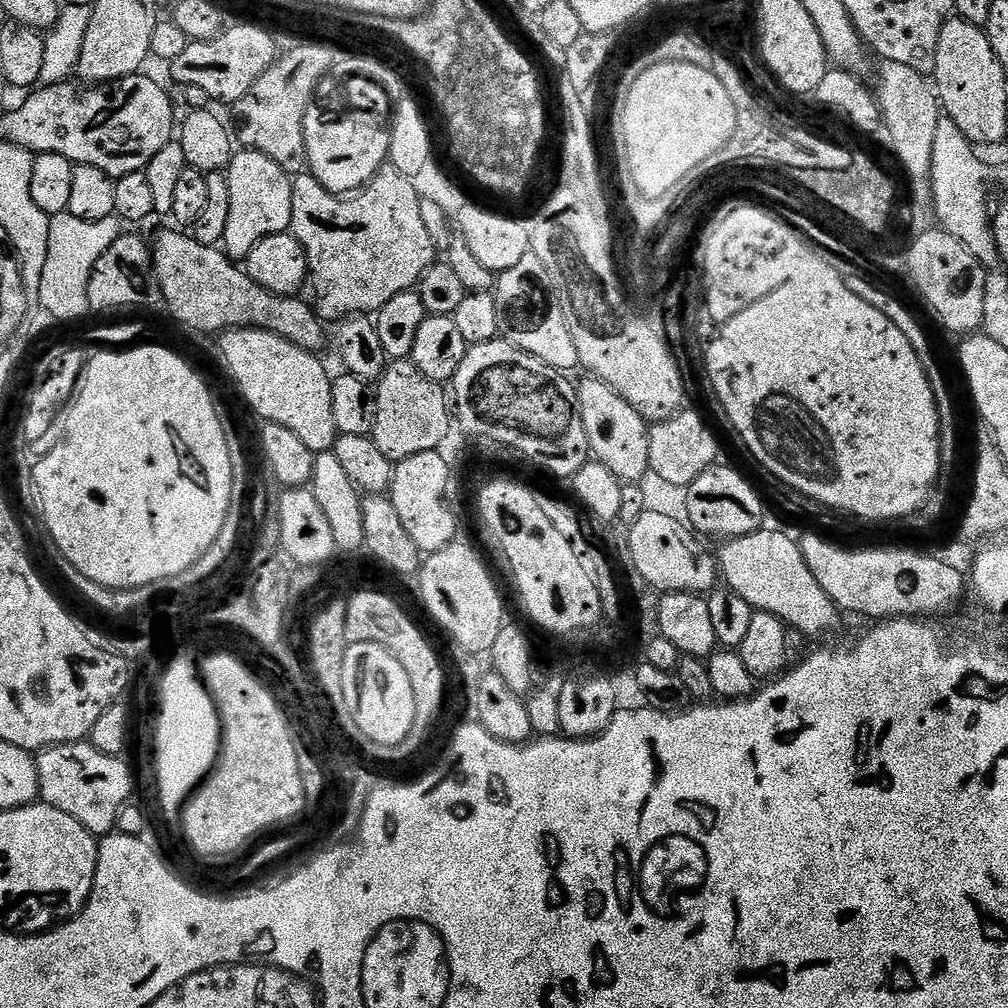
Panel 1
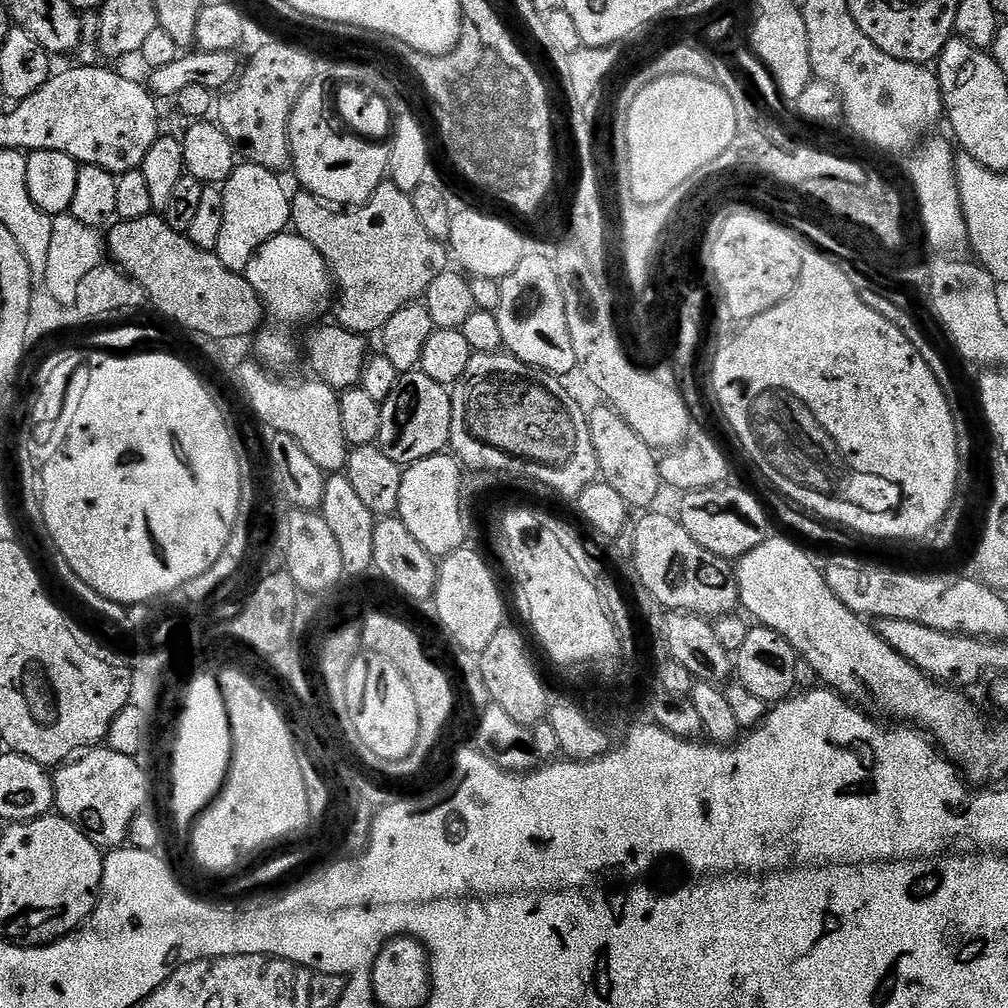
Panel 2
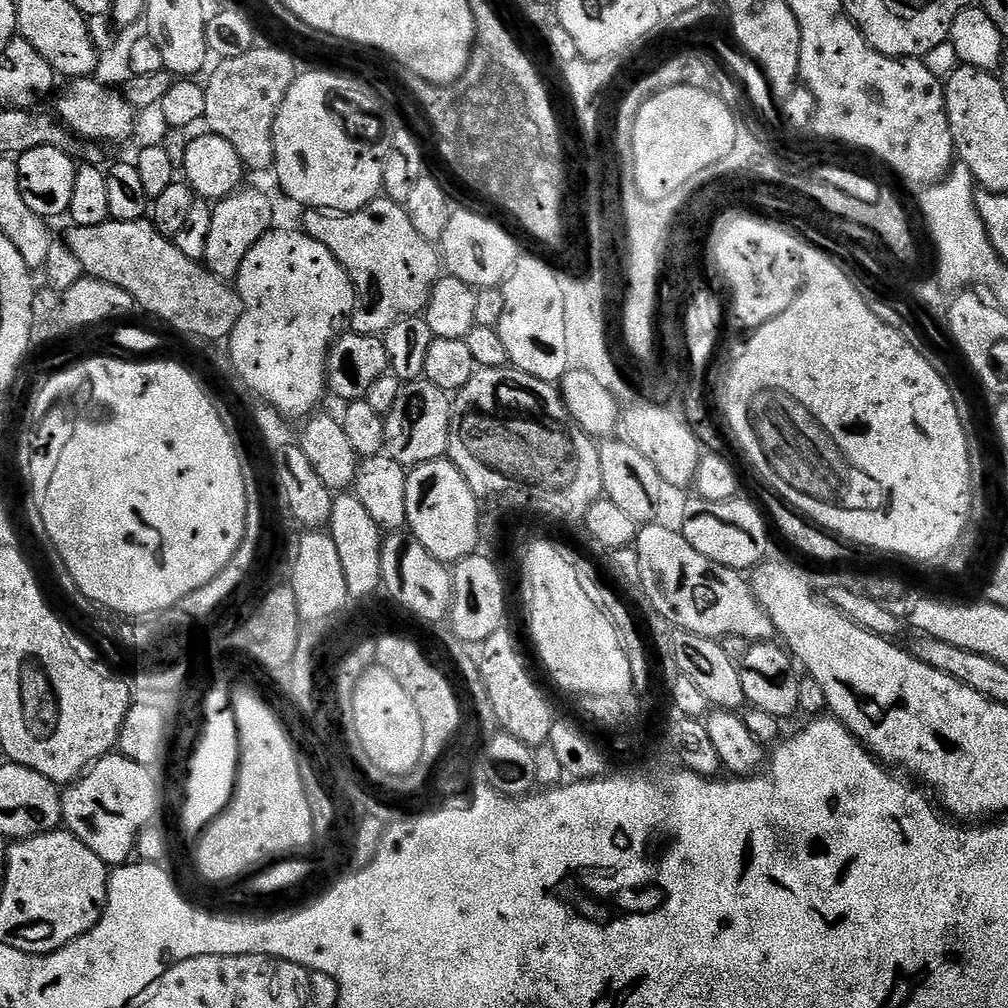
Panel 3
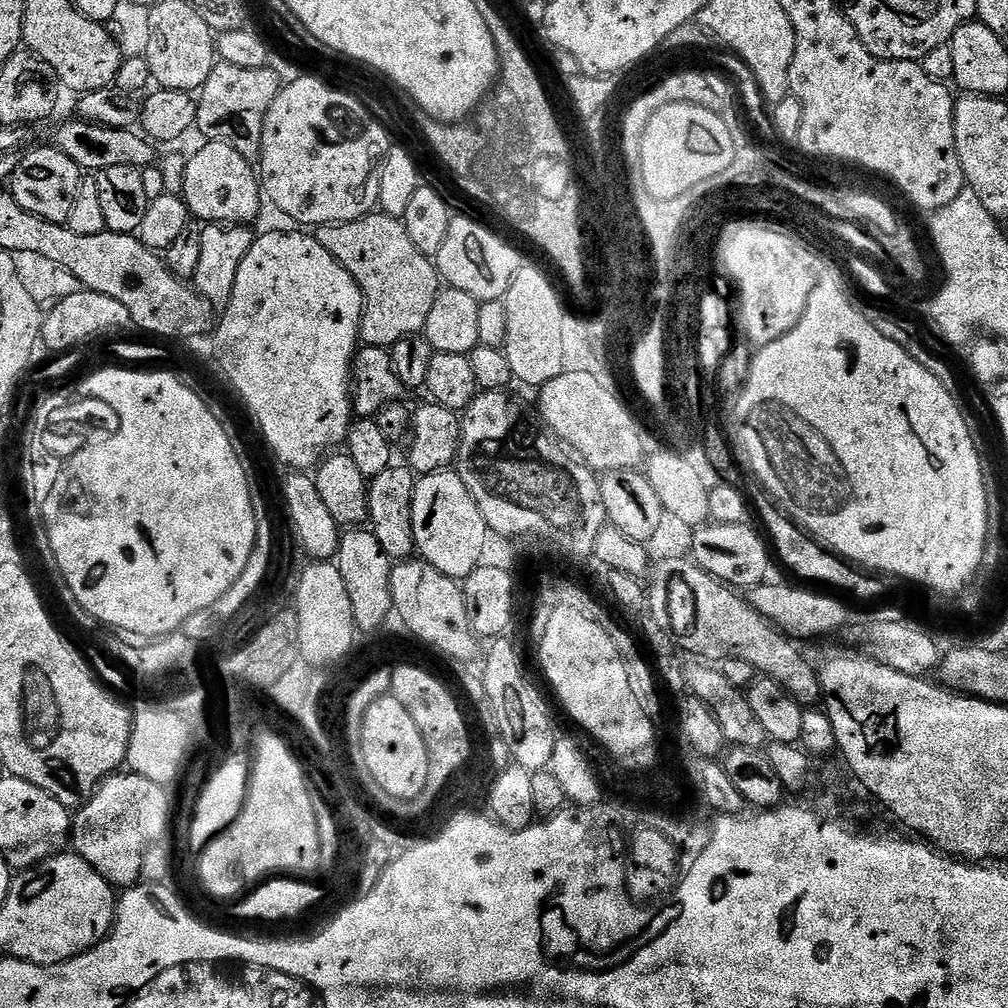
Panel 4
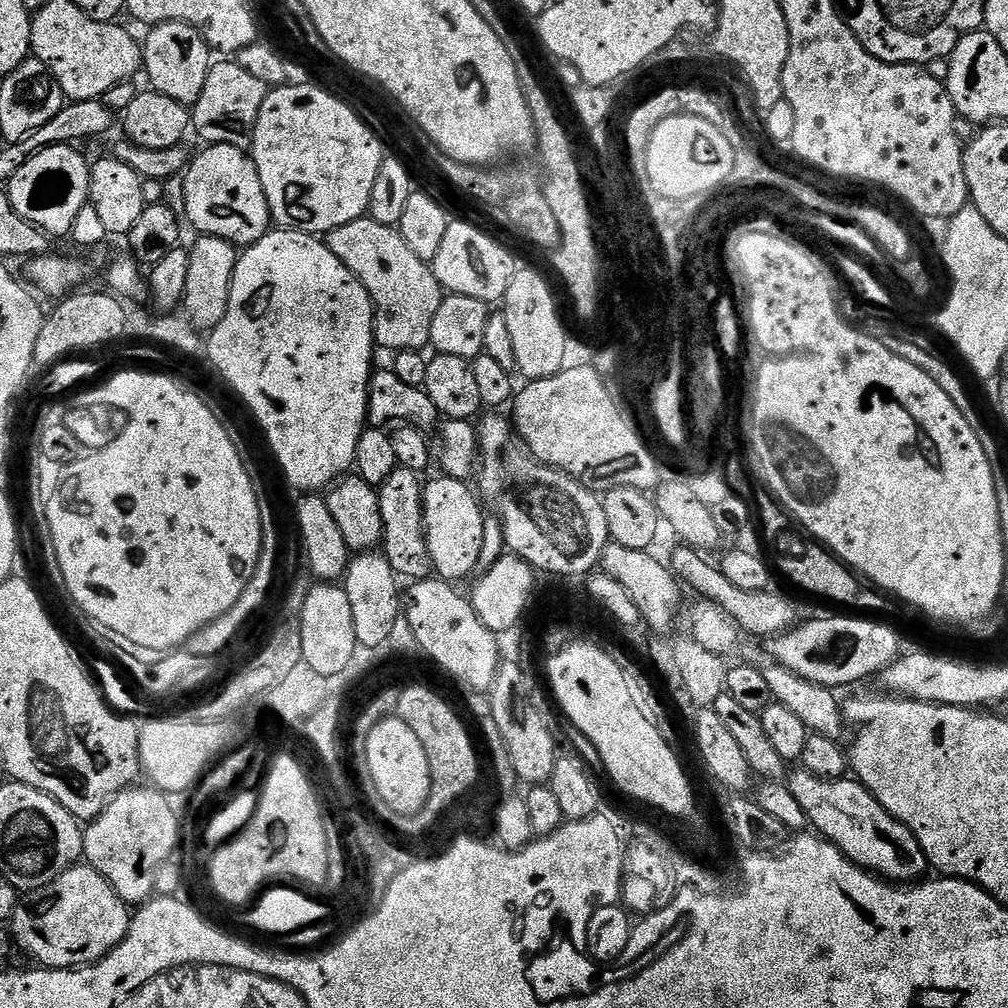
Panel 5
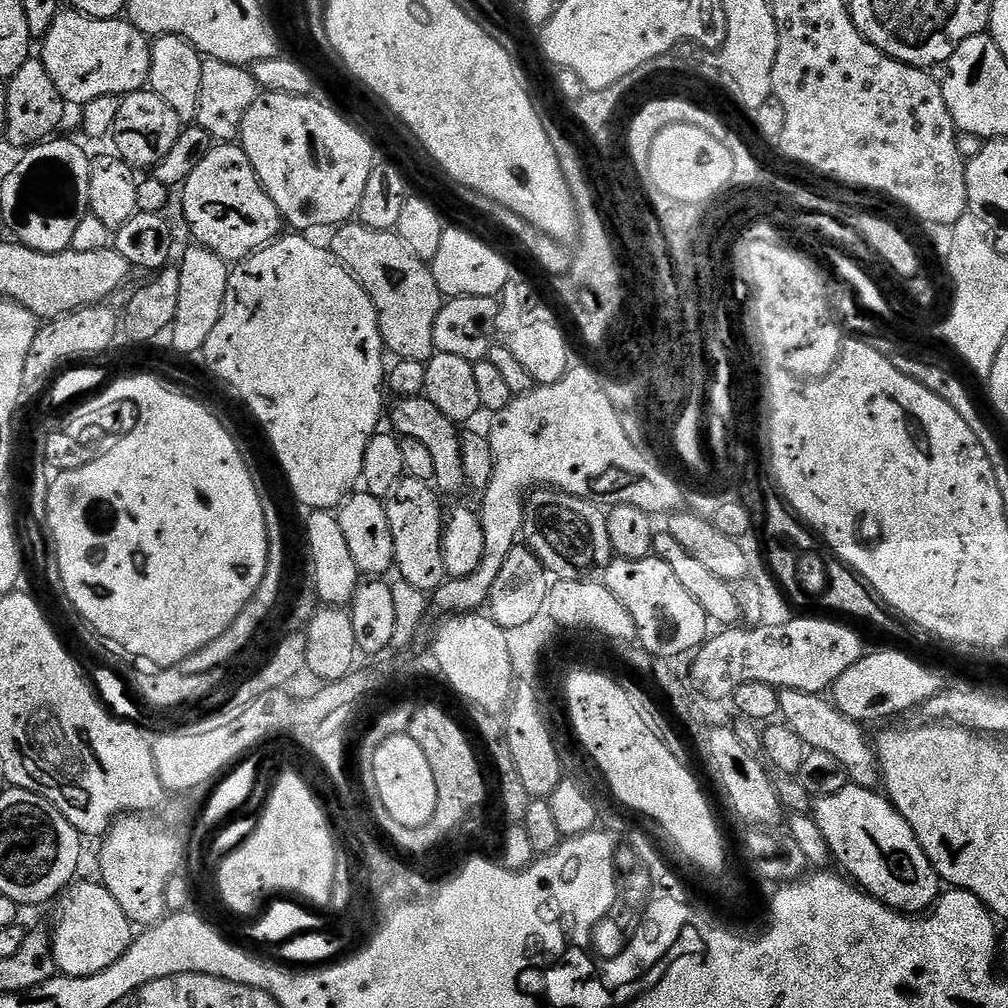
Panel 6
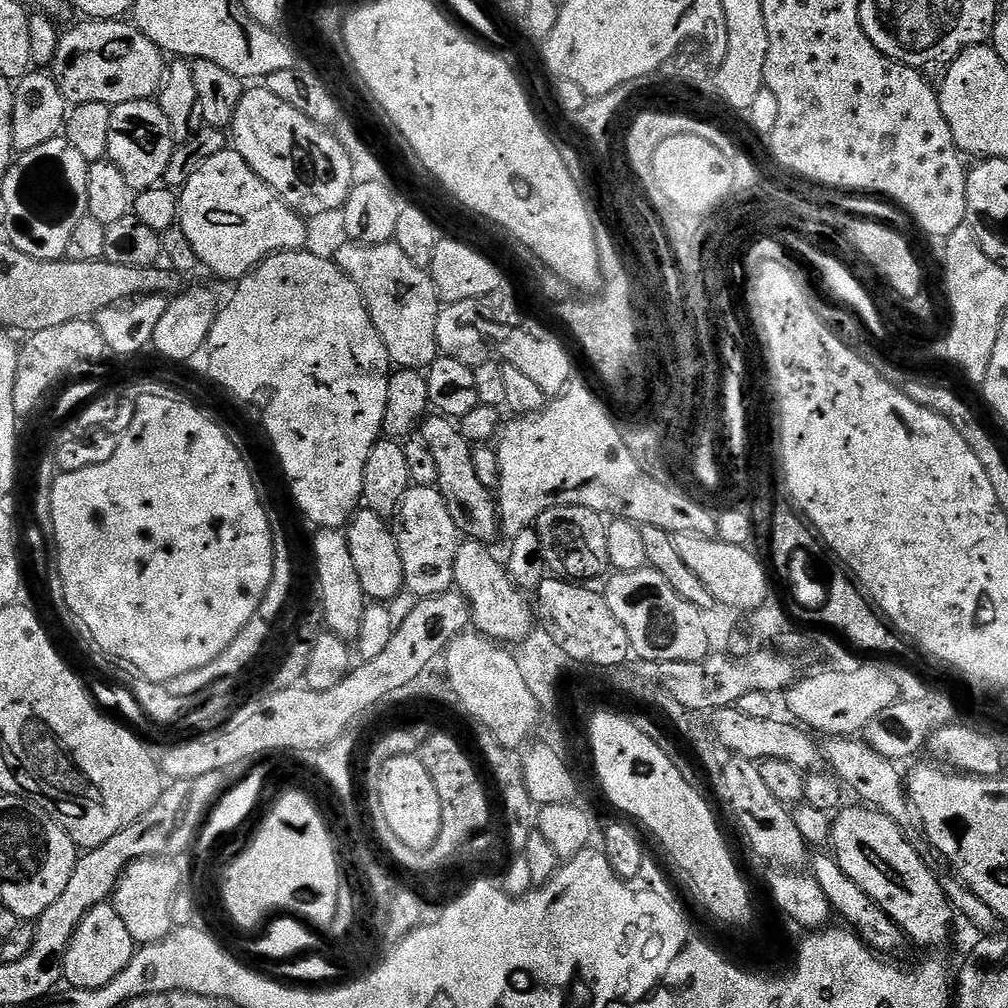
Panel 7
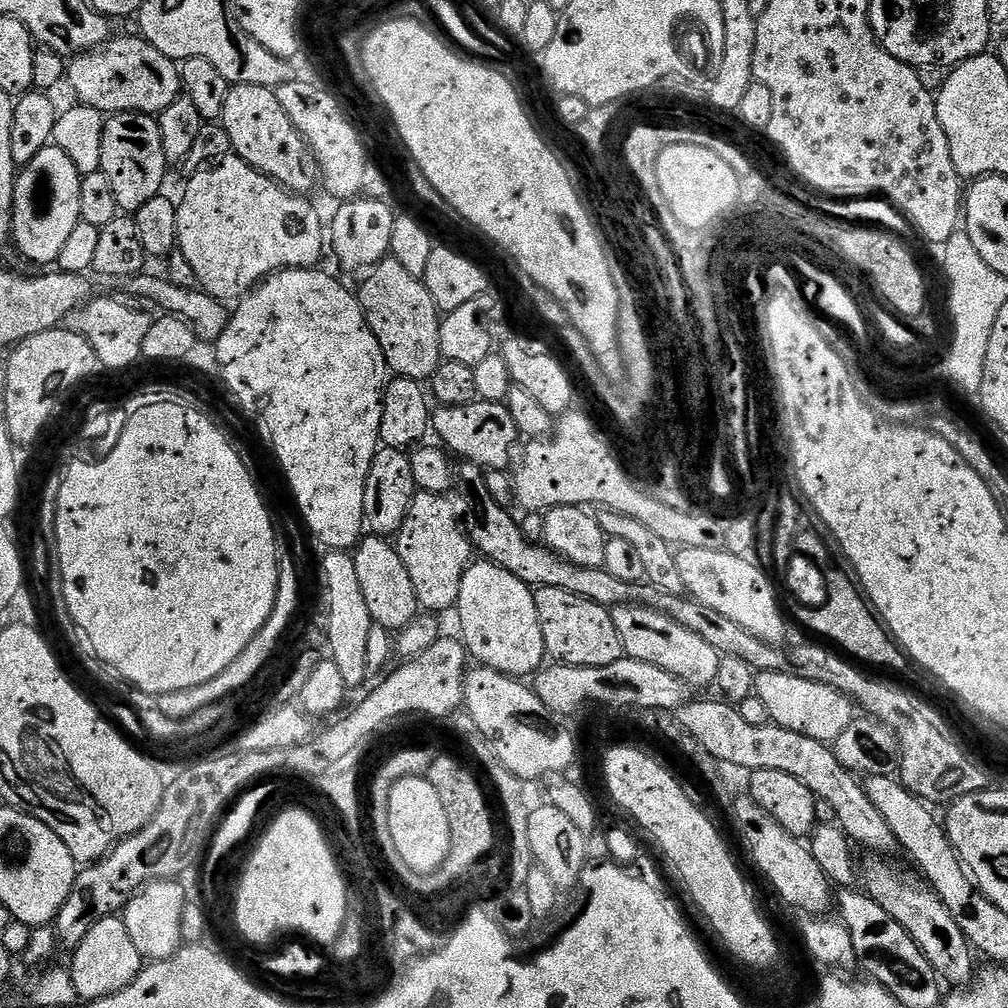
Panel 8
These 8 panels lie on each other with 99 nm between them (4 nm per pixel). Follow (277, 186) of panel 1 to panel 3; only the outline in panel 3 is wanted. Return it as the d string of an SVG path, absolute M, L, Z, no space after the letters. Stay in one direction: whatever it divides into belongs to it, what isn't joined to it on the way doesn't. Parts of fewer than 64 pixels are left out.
M241 187L225 200L215 201L210 222L210 238L206 241L203 263L214 275L225 282L235 281L246 254L254 247L254 242L267 232L273 231L272 200L256 188Z

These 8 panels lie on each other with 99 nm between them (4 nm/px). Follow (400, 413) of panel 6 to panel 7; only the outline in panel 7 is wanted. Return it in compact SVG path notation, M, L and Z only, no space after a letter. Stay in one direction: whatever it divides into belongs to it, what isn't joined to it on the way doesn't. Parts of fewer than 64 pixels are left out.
M429 414L424 417L419 429L419 439L430 450L434 462L438 462L438 478L435 487L439 488L454 526L469 540L477 540L491 545L495 536L501 535L498 500L493 489L482 486L478 473L474 470L473 441L464 434L464 429L453 417Z

